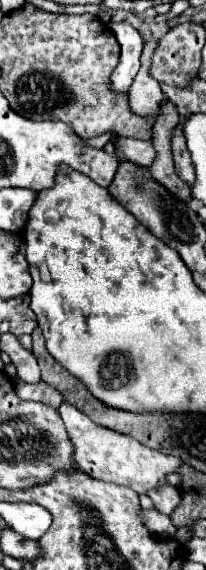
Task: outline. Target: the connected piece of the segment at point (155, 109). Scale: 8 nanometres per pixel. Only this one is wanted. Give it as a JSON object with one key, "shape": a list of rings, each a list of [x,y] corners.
{"shape":[[[157,41],[145,43],[143,55],[141,55],[141,69],[135,75],[135,81],[129,89],[131,111],[135,111],[135,115],[139,115],[139,117],[147,117],[151,123],[155,123],[155,117],[159,115],[159,105],[165,101],[159,81],[153,81],[153,77],[147,73],[155,47],[157,47]]]}

